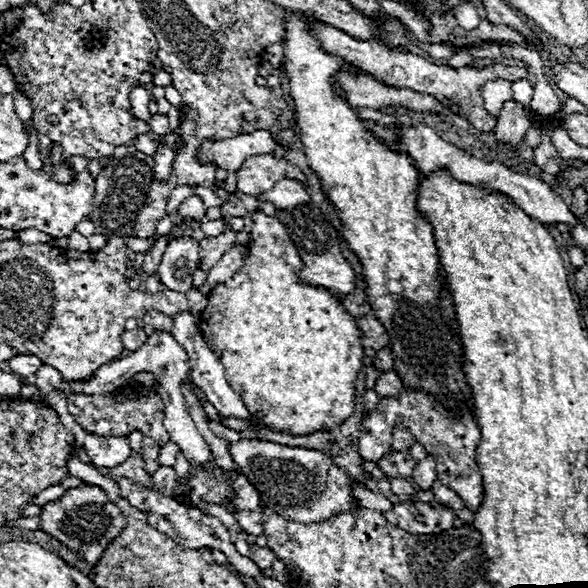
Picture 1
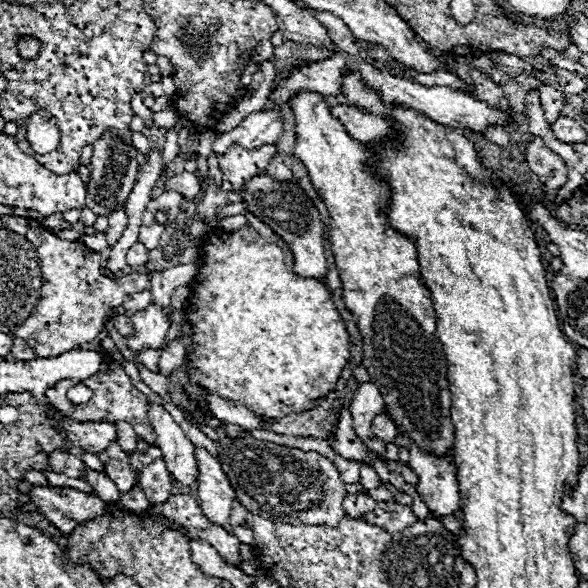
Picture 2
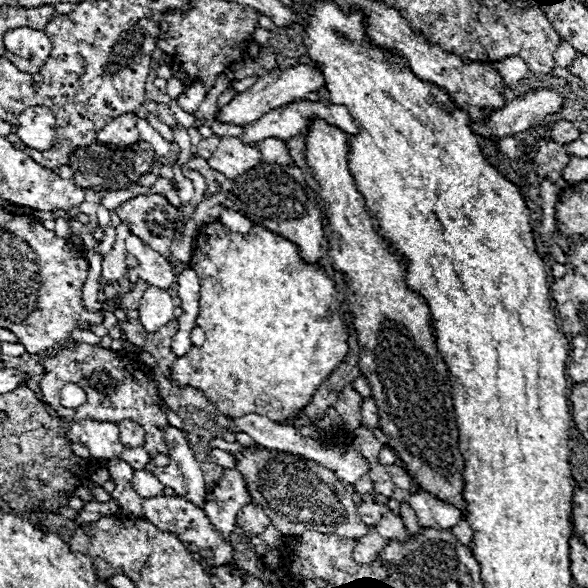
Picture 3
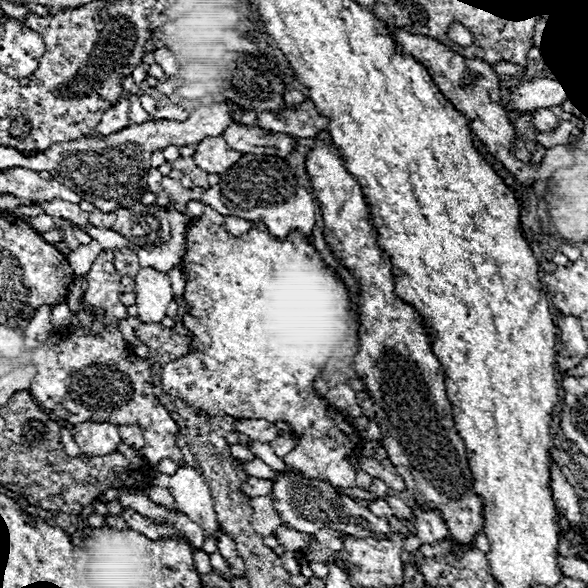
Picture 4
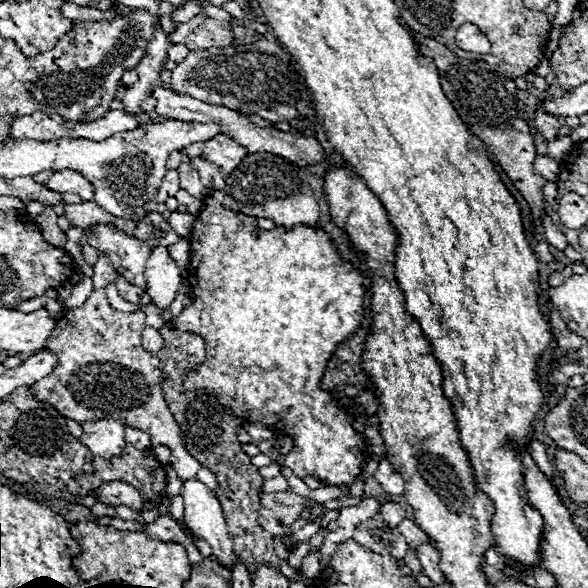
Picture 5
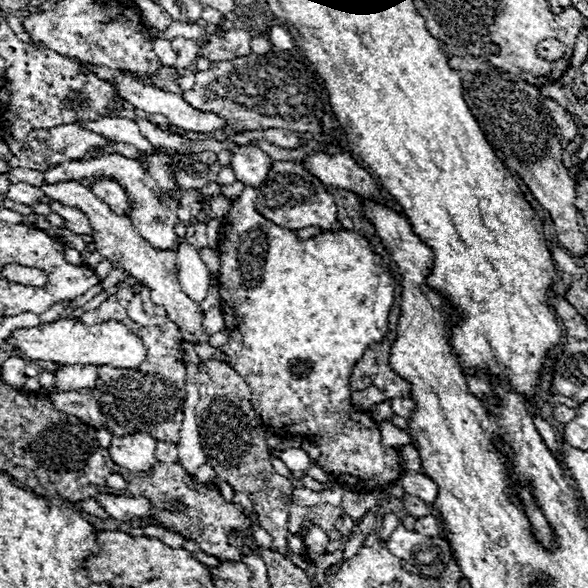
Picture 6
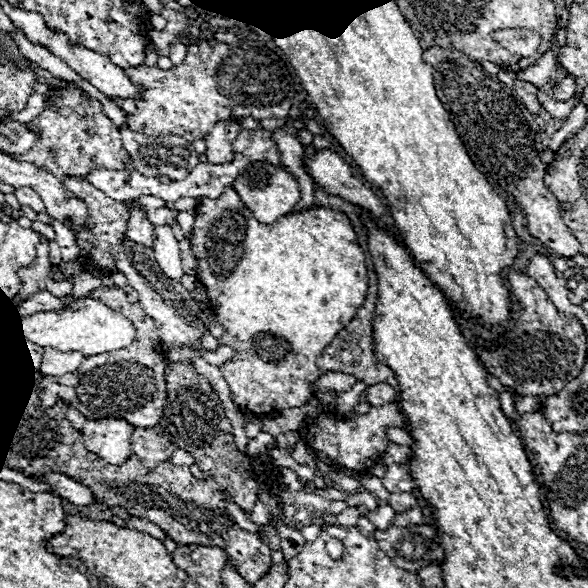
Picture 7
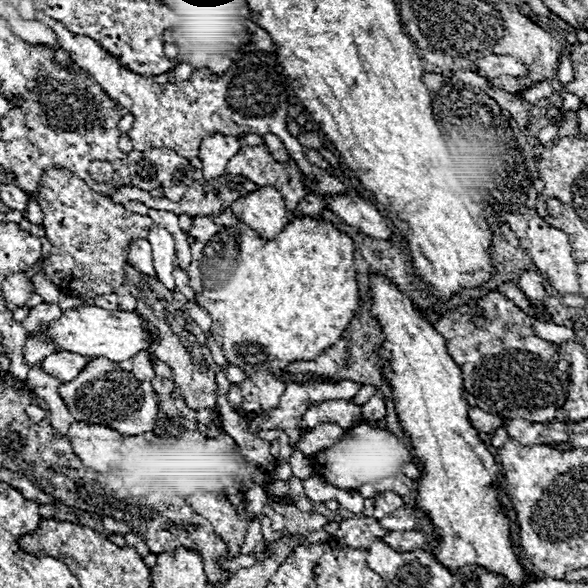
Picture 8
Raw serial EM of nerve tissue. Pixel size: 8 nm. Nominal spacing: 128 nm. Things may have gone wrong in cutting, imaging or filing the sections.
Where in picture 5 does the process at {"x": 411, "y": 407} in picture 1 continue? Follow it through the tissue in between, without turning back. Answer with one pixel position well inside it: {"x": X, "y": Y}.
{"x": 429, "y": 556}

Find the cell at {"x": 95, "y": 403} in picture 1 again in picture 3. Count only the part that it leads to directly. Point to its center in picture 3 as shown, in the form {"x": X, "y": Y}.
{"x": 114, "y": 394}

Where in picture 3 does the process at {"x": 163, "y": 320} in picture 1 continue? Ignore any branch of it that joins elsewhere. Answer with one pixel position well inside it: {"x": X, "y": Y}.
{"x": 131, "y": 301}

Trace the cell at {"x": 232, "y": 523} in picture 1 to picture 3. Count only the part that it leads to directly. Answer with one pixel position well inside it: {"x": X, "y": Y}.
{"x": 146, "y": 485}

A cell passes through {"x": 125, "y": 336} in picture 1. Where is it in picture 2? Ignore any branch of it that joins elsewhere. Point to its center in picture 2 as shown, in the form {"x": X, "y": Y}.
{"x": 125, "y": 326}

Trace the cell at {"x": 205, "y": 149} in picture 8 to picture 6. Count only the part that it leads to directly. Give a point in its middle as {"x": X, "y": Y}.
{"x": 252, "y": 165}

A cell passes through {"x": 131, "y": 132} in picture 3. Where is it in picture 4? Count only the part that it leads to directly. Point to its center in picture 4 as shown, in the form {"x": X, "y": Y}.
{"x": 116, "y": 120}

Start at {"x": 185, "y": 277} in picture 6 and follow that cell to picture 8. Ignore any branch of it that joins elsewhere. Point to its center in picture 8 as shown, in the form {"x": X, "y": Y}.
{"x": 164, "y": 247}

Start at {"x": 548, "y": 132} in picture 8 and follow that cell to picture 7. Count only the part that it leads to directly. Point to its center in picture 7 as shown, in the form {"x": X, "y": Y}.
{"x": 567, "y": 89}

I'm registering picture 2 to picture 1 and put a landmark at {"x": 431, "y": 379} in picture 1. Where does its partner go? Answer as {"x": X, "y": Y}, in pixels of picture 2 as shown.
{"x": 410, "y": 376}

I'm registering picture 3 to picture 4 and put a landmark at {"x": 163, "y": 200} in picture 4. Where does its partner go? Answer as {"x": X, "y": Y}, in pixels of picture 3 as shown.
{"x": 172, "y": 199}

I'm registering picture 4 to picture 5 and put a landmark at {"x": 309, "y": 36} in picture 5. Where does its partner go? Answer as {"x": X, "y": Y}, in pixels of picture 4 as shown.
{"x": 295, "y": 33}

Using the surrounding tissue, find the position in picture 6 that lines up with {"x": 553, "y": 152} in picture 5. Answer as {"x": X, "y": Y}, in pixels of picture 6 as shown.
{"x": 579, "y": 163}

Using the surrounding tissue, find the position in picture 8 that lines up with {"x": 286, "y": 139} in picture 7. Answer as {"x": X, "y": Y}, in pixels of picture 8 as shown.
{"x": 285, "y": 155}

